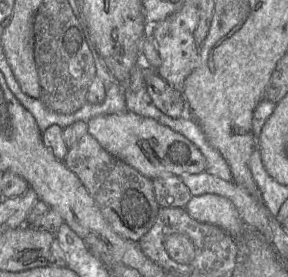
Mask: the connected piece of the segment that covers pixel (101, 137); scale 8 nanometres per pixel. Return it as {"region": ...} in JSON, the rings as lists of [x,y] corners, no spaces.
{"region":[[[125,111],[94,117],[87,124],[88,133],[107,152],[150,179],[166,175],[181,177],[184,174],[198,174],[206,170],[206,159],[195,144],[150,117]]]}

